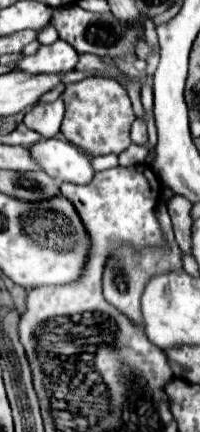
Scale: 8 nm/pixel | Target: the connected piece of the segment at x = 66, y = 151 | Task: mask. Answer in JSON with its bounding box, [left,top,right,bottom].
[31,140,95,184]

